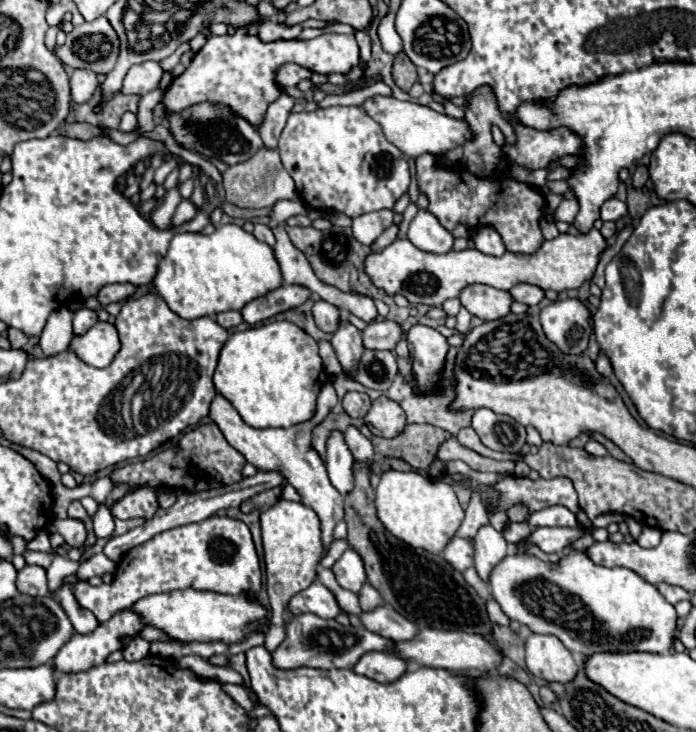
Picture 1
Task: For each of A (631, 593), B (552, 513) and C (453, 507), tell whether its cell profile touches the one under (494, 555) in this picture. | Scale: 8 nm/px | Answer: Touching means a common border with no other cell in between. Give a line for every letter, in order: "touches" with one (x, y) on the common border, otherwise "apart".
A: touches (495, 565)
B: apart
C: apart

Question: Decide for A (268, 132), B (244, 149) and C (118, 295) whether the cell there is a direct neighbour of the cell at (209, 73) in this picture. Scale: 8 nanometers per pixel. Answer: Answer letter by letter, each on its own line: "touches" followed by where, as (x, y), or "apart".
A: touches (266, 109)
B: touches (217, 103)
C: apart

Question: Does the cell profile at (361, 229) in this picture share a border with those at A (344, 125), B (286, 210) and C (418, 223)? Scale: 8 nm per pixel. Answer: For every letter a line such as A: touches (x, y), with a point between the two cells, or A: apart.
A: touches (372, 211)
B: apart
C: apart

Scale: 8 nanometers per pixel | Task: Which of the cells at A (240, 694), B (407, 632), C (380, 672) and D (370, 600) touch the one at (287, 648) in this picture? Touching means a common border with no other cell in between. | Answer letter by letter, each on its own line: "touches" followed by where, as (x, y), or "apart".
A: apart
B: touches (375, 633)
C: touches (365, 652)
D: apart

